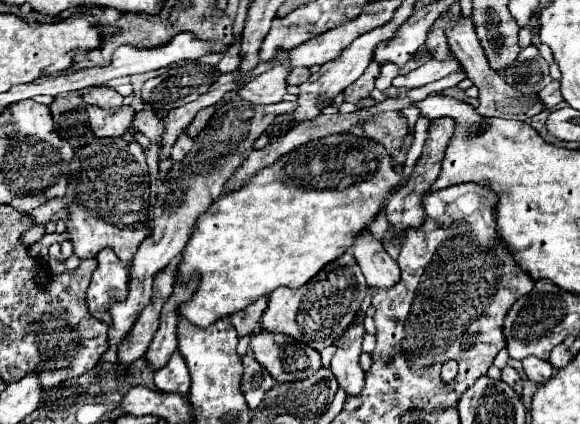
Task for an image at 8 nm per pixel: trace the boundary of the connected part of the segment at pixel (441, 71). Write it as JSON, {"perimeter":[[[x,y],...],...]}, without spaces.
{"perimeter":[[[449,54],[443,62],[431,58],[429,62],[421,64],[421,66],[415,68],[413,72],[409,72],[409,74],[405,74],[405,76],[397,76],[397,78],[393,80],[393,86],[395,86],[395,88],[407,88],[407,90],[411,90],[411,88],[421,88],[421,86],[425,86],[425,84],[431,84],[431,82],[435,82],[435,80],[441,80],[441,78],[457,72],[457,70],[461,70],[461,64],[457,62],[457,58],[453,58],[453,54]]]}

